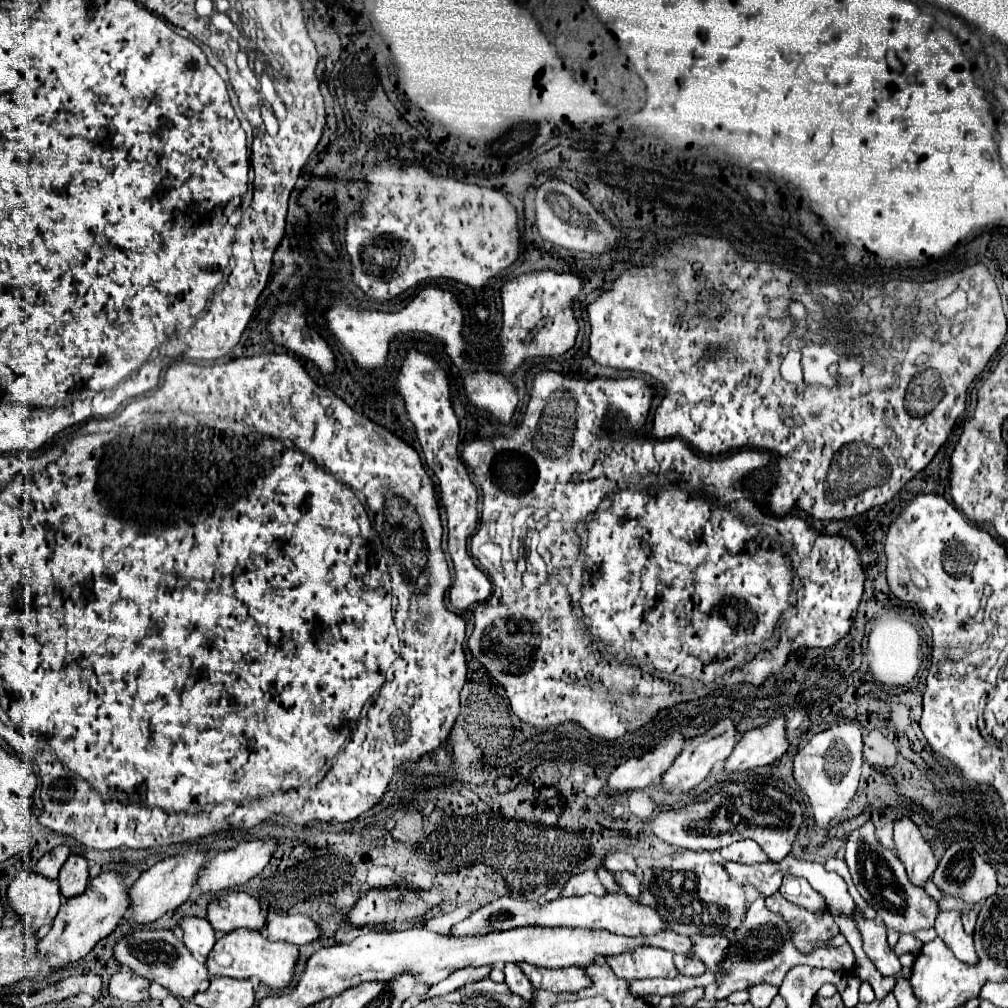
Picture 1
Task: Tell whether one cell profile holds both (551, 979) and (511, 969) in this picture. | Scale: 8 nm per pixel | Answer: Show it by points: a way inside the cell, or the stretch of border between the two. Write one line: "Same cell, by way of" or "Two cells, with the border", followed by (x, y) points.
Two cells, with the border (518, 963), (518, 966), (520, 966), (522, 972), (524, 972), (524, 974), (526, 975), (526, 978), (533, 984), (533, 987), (535, 988), (536, 992)

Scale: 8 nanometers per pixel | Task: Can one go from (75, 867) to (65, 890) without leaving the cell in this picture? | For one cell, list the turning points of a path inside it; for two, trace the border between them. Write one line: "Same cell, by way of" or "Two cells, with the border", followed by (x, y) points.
Same cell, by way of (70, 878)

